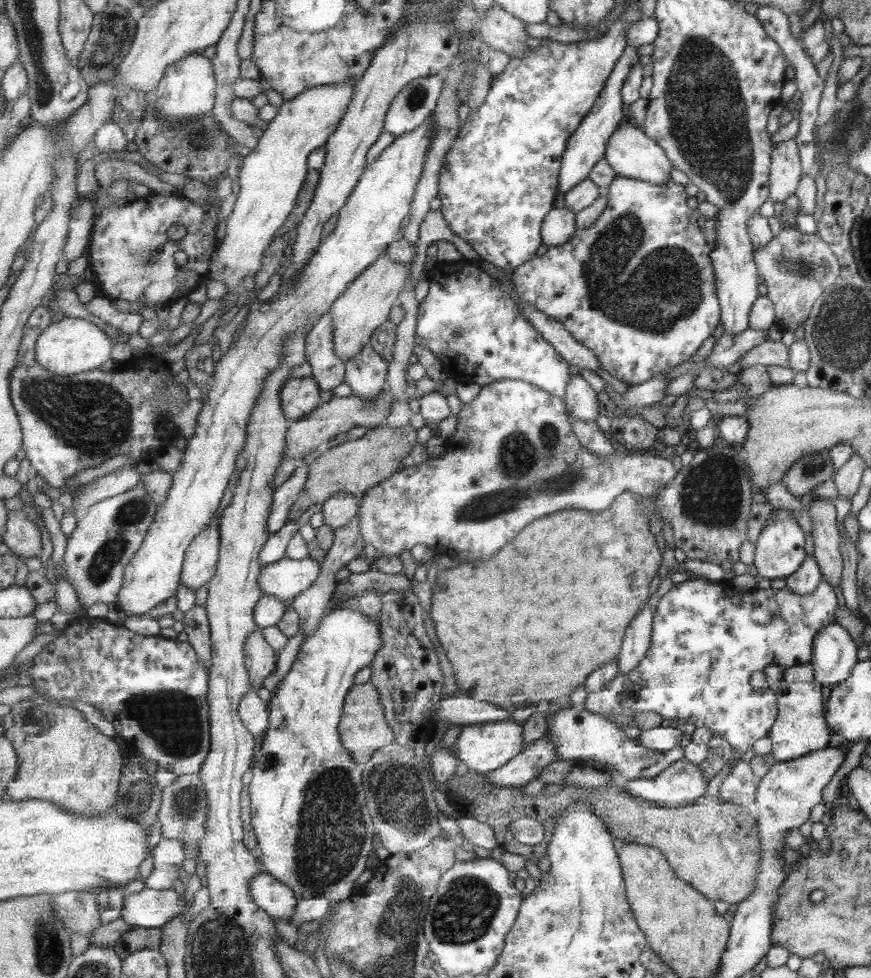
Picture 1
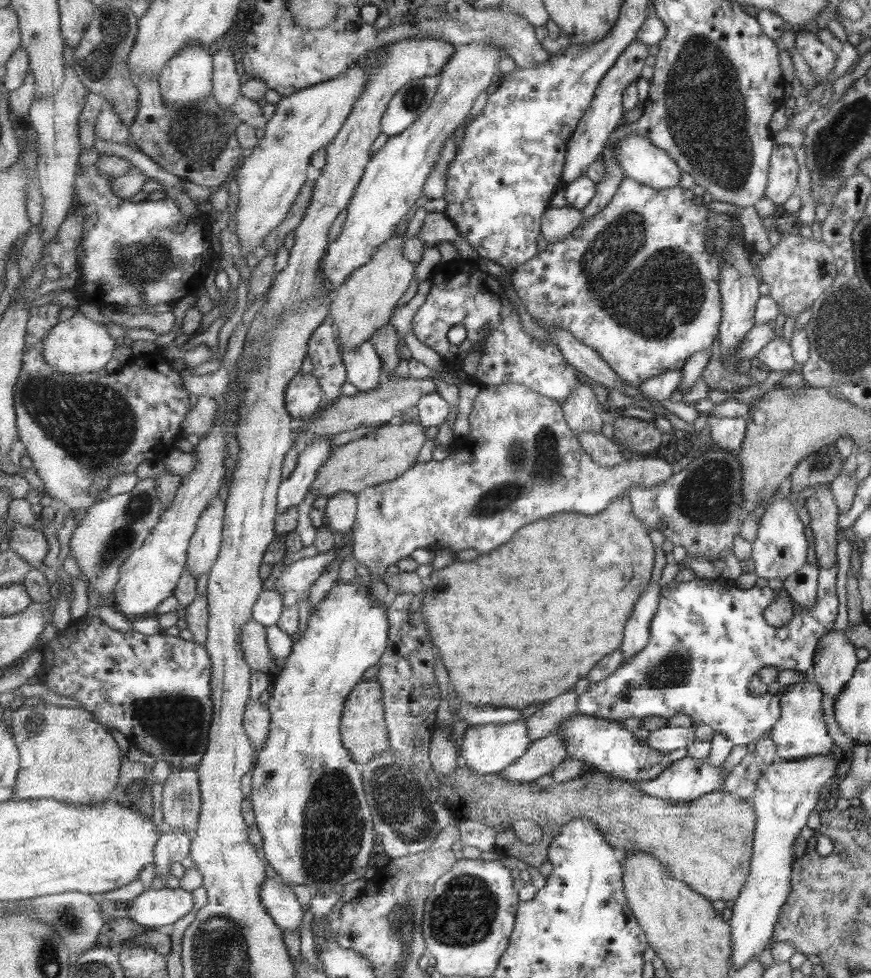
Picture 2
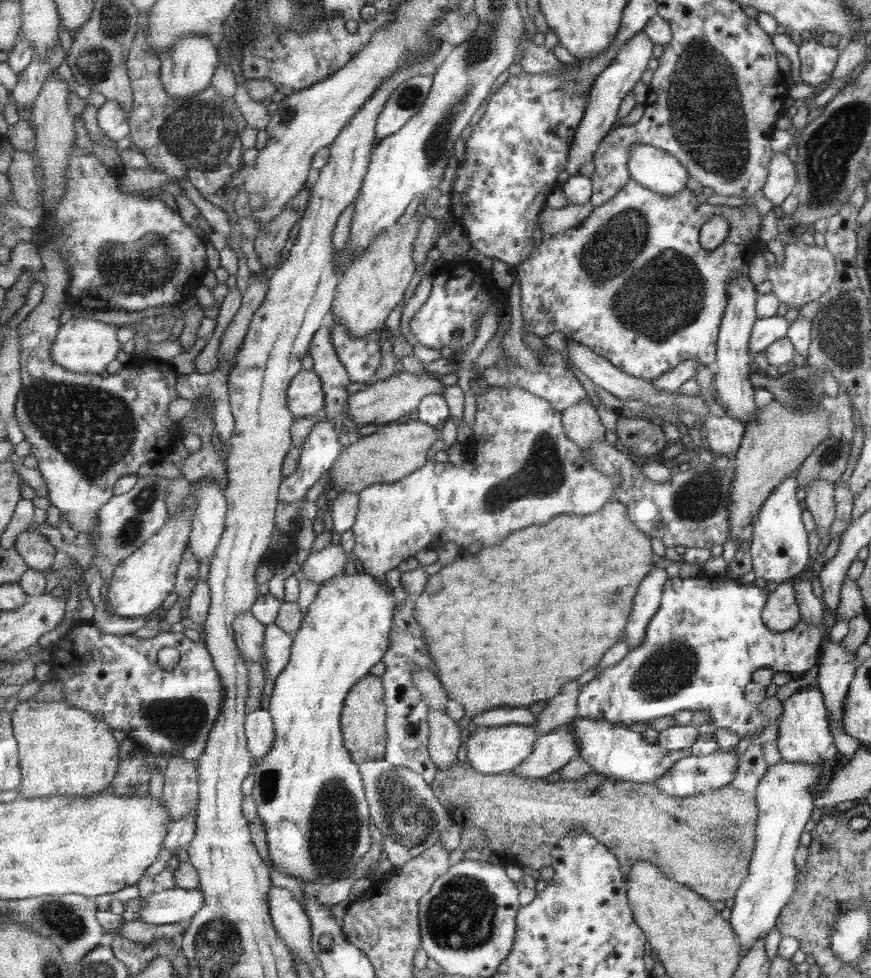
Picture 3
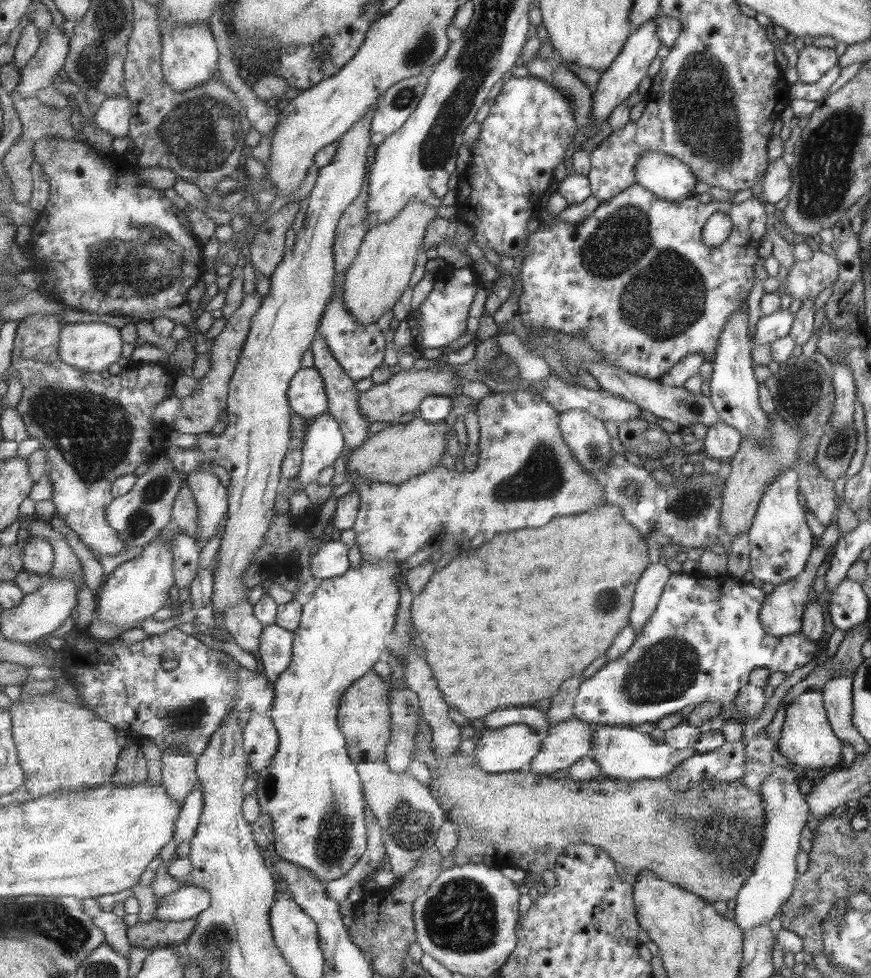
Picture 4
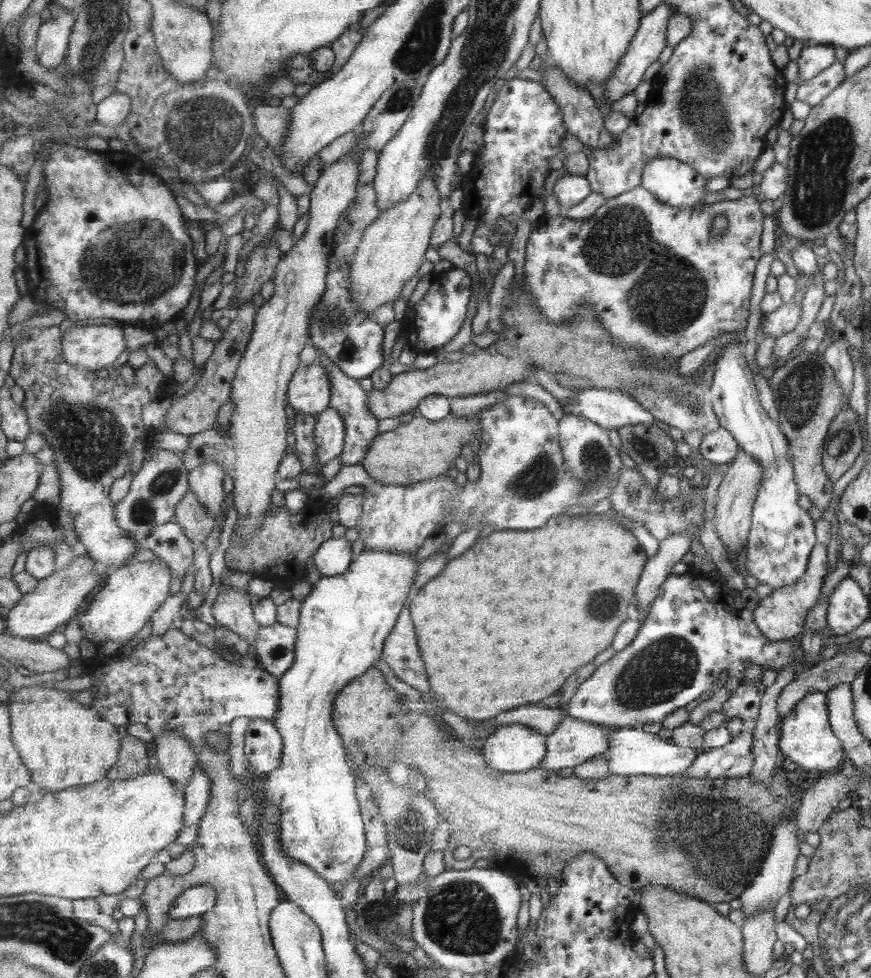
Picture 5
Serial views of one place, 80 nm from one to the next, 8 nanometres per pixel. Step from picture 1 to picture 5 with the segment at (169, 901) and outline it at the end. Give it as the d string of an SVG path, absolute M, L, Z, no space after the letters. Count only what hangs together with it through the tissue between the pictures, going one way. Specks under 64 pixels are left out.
M203 884L191 887L174 900L168 915L171 919L203 916L216 905L217 899L216 890L212 886Z

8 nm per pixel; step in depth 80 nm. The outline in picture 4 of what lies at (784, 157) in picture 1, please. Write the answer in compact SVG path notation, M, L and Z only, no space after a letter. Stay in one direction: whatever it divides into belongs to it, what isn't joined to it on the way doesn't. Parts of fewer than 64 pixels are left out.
M781 157L769 161L760 185L759 197L765 203L777 204L783 196L787 195L790 191L789 186L792 186L792 177L790 168L785 165Z

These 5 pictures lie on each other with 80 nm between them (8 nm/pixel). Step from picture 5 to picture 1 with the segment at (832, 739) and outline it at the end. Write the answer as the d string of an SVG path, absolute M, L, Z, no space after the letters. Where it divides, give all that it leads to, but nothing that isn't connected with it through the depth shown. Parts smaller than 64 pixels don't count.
M813 679L809 682L790 682L781 683L776 690L777 695L777 718L772 724L772 728L768 732L768 739L771 742L770 755L776 762L785 762L793 759L797 759L800 756L808 755L815 751L821 751L827 746L827 740L829 740L829 729L823 722L824 708L821 708L821 686Z

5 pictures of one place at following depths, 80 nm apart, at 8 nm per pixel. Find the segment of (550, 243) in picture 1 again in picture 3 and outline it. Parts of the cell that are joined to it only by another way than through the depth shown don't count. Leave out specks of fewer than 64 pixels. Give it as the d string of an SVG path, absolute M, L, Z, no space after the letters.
M593 203L569 205L565 208L544 208L540 216L540 230L544 234L567 232L580 225L595 210Z

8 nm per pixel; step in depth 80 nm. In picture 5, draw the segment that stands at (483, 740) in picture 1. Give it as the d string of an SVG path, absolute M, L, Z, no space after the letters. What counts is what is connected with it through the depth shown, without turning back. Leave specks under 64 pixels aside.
M505 725L484 740L482 751L495 770L525 772L539 767L548 755L548 737L528 725Z

